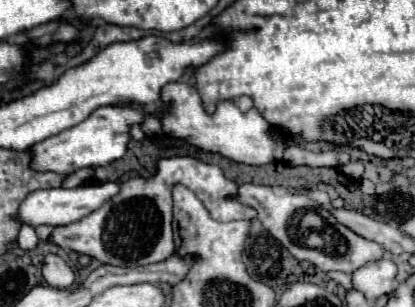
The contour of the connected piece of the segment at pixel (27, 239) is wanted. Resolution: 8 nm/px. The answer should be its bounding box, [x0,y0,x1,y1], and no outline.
[18,226,38,248]

